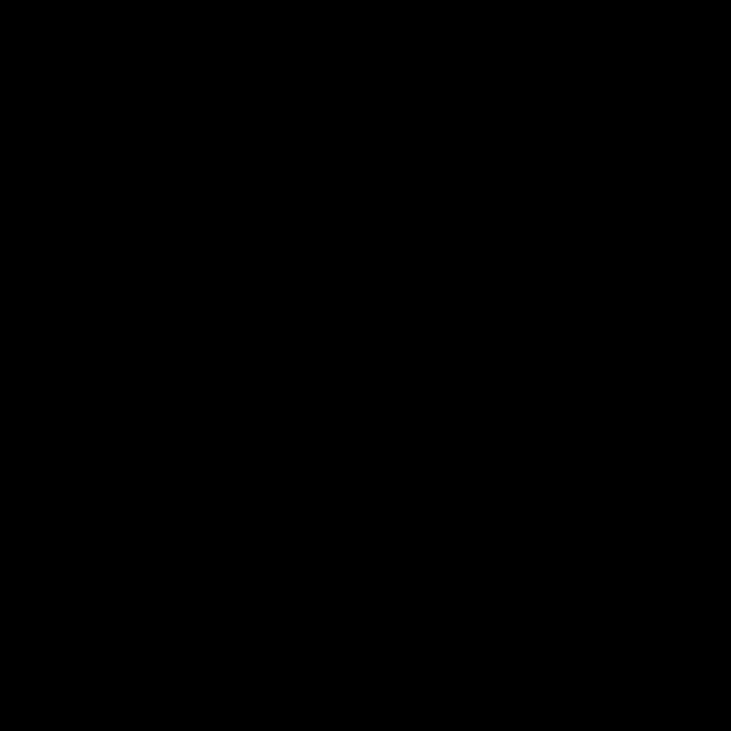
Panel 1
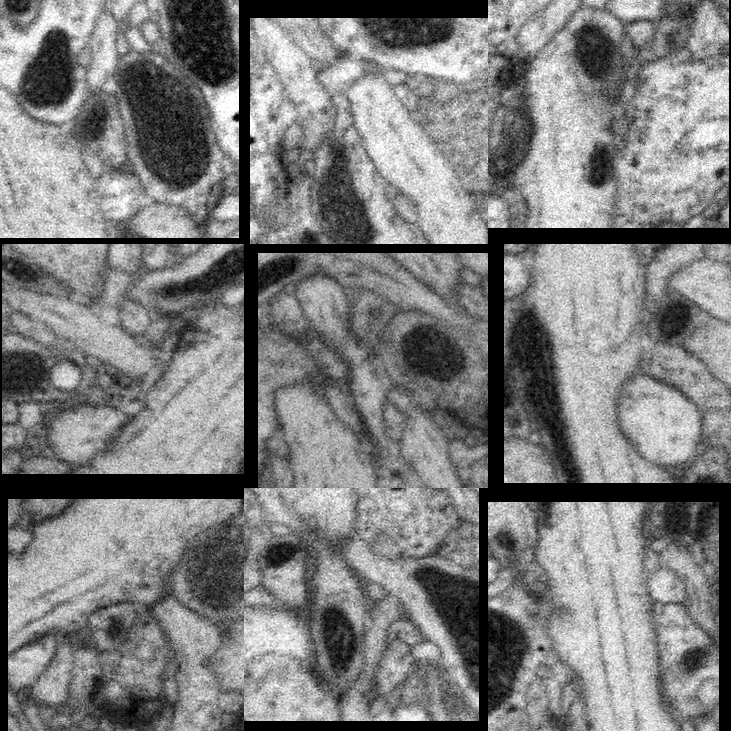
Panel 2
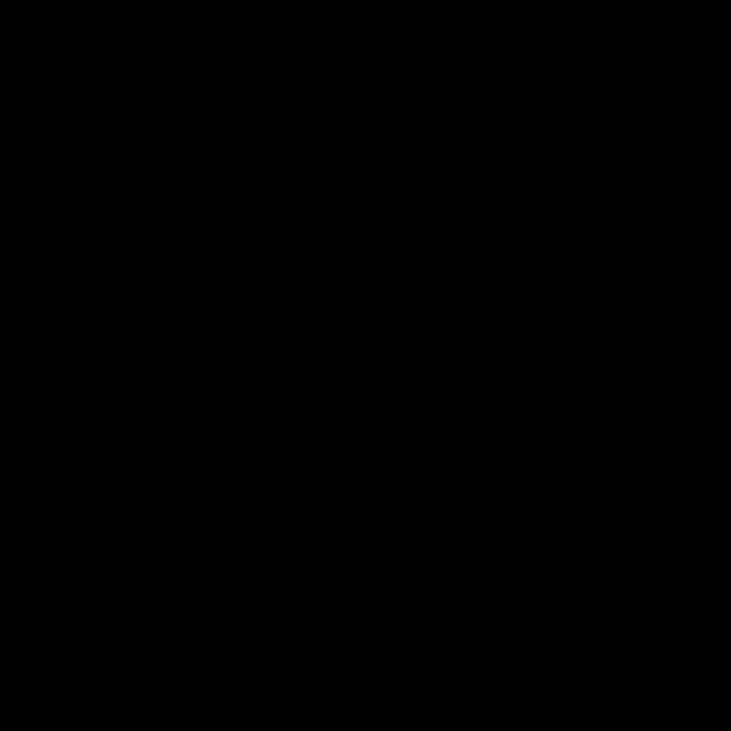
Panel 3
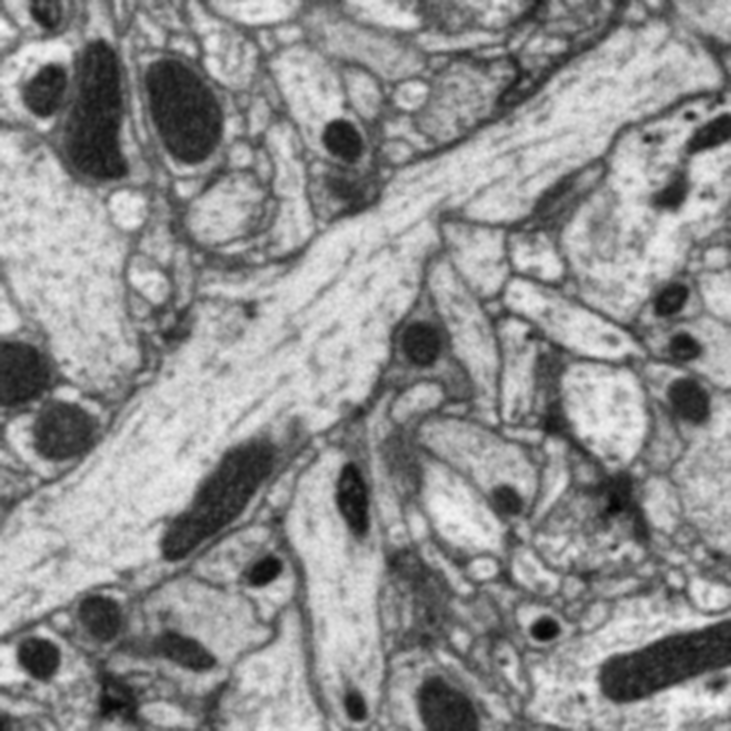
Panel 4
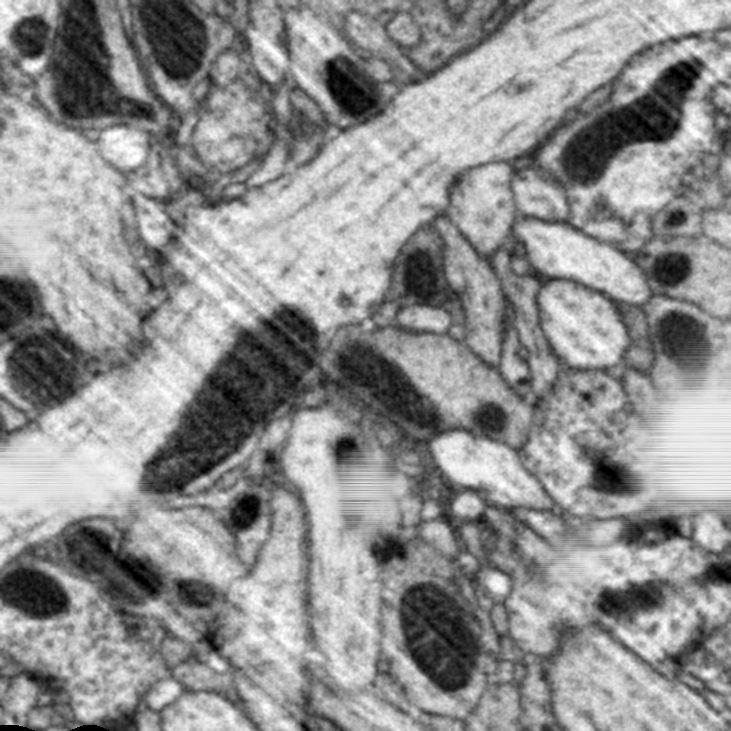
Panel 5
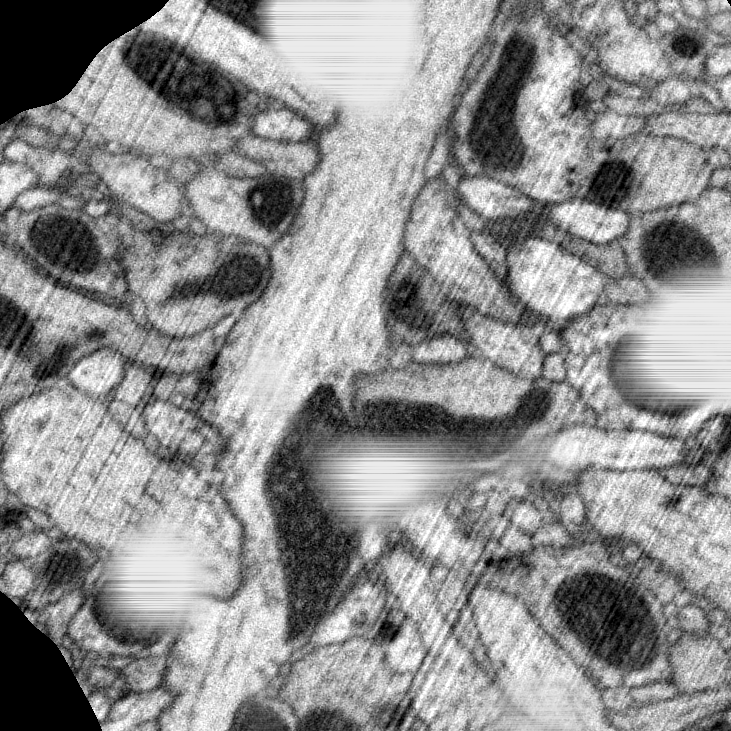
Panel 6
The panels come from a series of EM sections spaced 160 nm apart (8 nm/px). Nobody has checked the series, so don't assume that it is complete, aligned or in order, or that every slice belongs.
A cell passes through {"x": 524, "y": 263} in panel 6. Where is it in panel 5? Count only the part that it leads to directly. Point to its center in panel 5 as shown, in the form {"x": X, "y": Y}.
{"x": 583, "y": 328}

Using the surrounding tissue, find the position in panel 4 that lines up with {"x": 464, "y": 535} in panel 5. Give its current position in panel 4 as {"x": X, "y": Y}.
{"x": 469, "y": 603}

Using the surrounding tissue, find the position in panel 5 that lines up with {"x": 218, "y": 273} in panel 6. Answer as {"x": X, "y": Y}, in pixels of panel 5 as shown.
{"x": 284, "y": 129}

